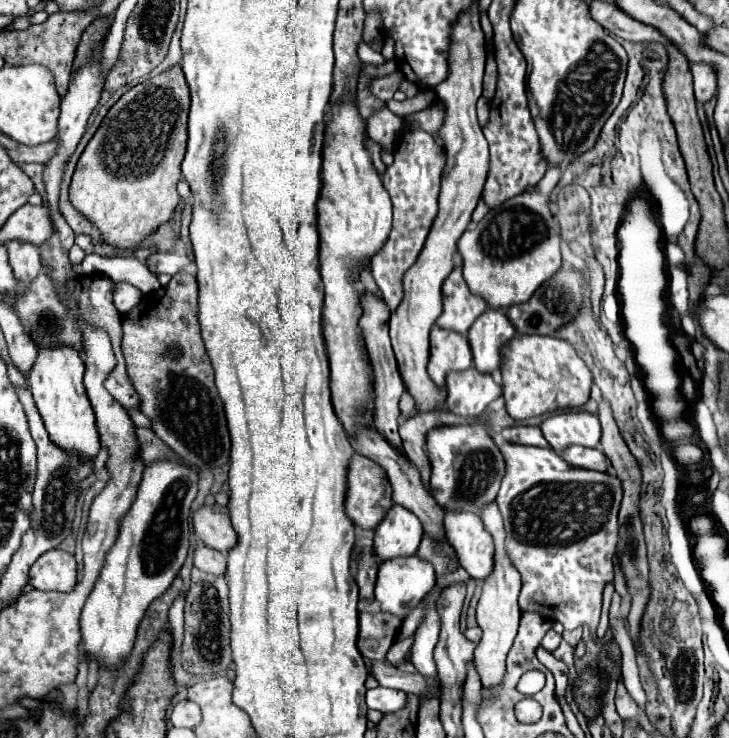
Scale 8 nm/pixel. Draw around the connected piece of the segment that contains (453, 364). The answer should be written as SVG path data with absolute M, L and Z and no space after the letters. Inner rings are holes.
M439 326L431 328L431 360L427 372L431 380L445 386L445 376L451 370L467 370L473 366L467 336Z

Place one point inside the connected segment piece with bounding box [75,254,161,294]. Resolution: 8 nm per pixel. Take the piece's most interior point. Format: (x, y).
(130, 270)

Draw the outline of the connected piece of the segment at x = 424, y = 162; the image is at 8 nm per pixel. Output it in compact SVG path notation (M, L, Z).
M405 124L403 142L395 150L395 162L383 174L383 186L391 196L393 202L393 228L387 244L371 258L371 274L381 290L383 300L389 304L391 310L399 306L403 298L403 274L415 264L425 238L431 230L431 224L437 216L437 196L439 196L439 182L441 172L445 166L443 148L439 148L431 134L423 132L413 124Z

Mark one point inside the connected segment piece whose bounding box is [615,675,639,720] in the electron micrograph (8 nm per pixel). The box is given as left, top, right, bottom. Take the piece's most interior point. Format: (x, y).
(626, 707)

